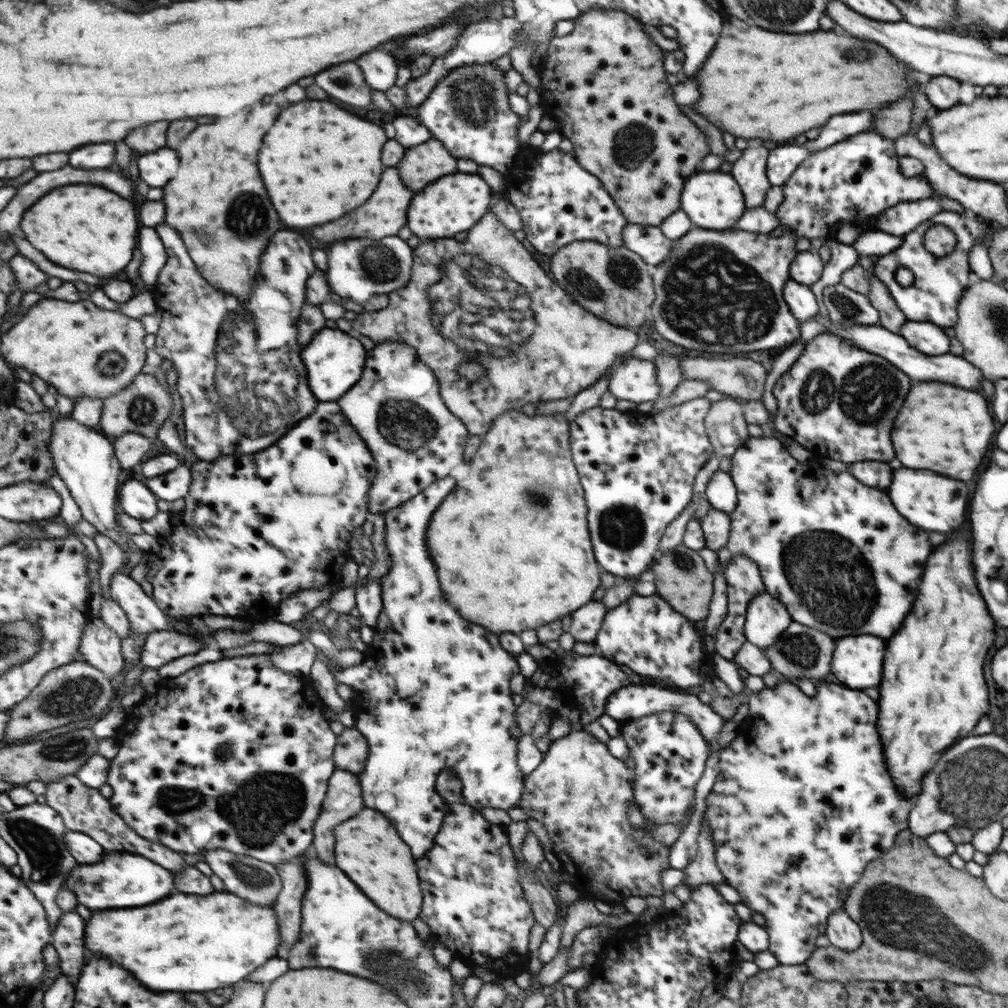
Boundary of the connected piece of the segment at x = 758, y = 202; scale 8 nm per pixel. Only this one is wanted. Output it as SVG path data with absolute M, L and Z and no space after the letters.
M747 146L741 151L740 157L730 163L728 173L742 187L748 209L763 207L766 202L766 190L771 184L766 177L765 158L767 150L763 146Z

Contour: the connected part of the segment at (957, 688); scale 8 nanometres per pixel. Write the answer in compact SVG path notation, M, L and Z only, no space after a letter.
M957 530L957 536L949 538L945 544L941 544L935 554L931 554L931 562L927 562L927 574L923 574L923 590L919 590L919 602L915 602L915 614L911 614L911 618L907 618L907 626L903 626L903 630L899 630L899 634L895 634L895 638L891 638L891 642L887 642L887 662L883 662L883 682L879 682L879 697L877 706L877 734L882 746L882 753L886 764L887 772L891 777L894 785L898 787L898 791L904 796L917 797L922 792L922 778L936 765L939 756L943 754L943 750L949 748L949 744L959 742L963 736L971 732L971 728L977 724L977 718L981 718L987 712L987 688L985 688L985 680L983 680L983 662L985 662L985 654L989 652L991 644L993 644L993 620L985 610L985 604L975 588L973 582L973 572L971 572L971 558L969 558L969 532L965 530Z

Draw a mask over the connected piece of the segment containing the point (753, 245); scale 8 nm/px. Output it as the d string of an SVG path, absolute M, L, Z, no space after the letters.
M692 226L684 235L682 235L676 241L673 241L670 253L666 256L665 260L661 261L658 265L655 265L650 269L650 277L652 280L652 287L654 288L654 299L650 304L648 311L648 318L653 320L653 329L661 338L669 340L676 346L682 346L689 350L697 352L753 352L753 350L767 350L767 348L779 348L779 346L785 346L793 340L797 340L799 337L799 324L800 322L795 318L790 310L790 307L786 305L784 298L781 298L781 288L783 282L790 277L790 265L793 264L791 260L794 260L795 240L794 236L784 233L755 233L744 230L731 230L726 229L723 231L714 231L713 229L702 229Z

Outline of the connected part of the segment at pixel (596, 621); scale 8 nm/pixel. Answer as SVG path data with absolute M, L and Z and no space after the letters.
M602 601L586 602L585 606L570 614L569 636L574 642L593 643L606 612L607 607Z

